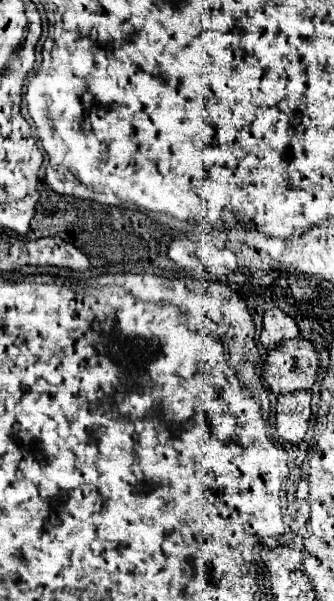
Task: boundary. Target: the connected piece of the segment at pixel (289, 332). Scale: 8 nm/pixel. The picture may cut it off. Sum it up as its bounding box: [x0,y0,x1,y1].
[260,308,300,348]

